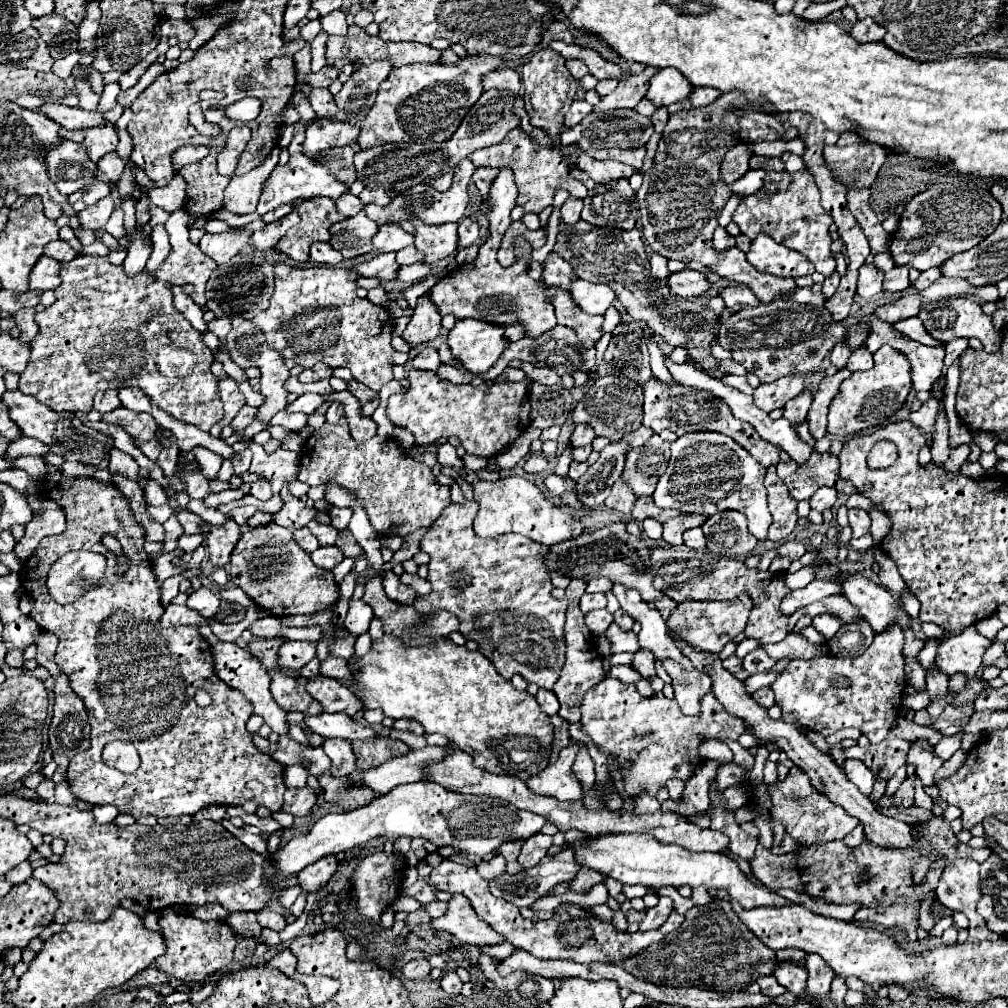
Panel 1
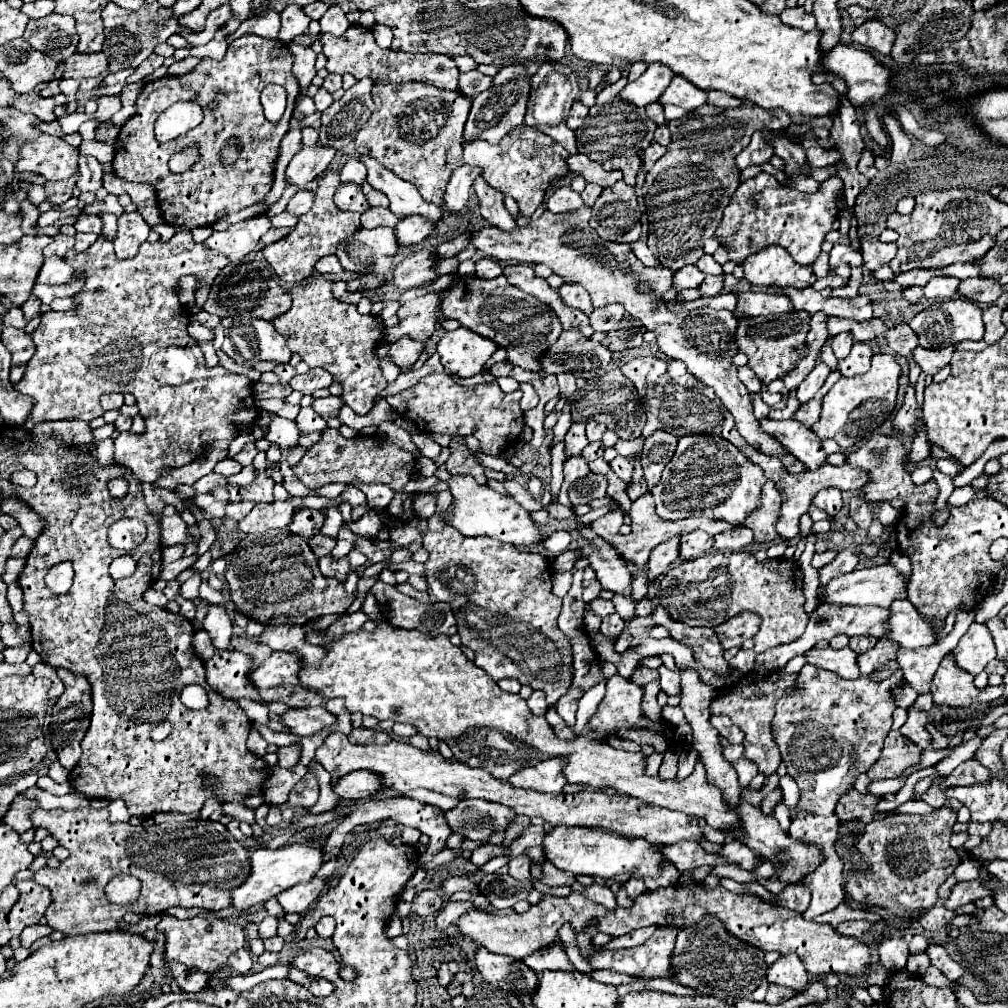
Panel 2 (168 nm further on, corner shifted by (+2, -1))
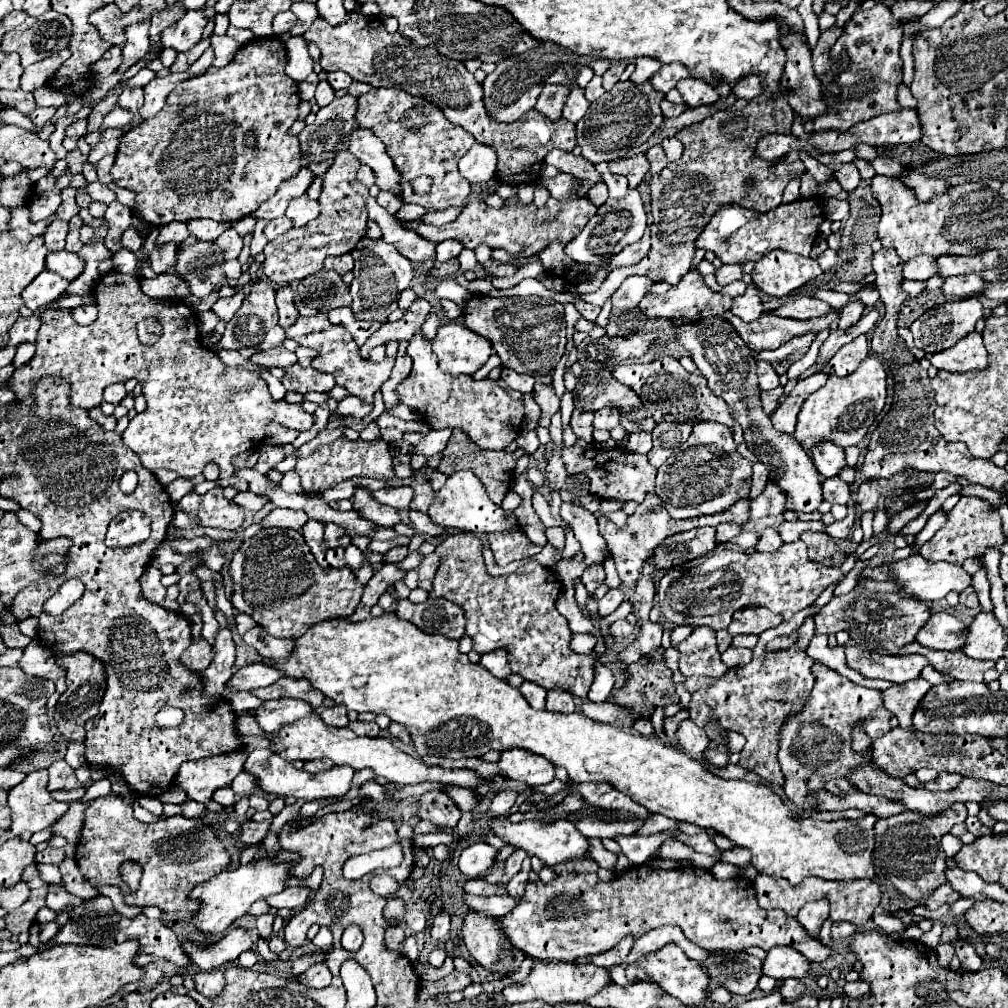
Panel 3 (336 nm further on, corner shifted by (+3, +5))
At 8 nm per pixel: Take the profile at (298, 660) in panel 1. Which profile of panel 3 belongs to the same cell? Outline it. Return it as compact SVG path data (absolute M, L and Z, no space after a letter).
M255 663L255 665L237 669L233 677L227 681L227 685L233 687L235 691L251 691L255 687L267 687L275 683L279 677L283 677L283 673L277 671L273 665Z

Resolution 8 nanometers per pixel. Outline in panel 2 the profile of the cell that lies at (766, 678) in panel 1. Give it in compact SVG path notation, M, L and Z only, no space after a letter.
M798 655L798 657L794 657L794 659L790 659L782 669L778 669L776 673L780 673L778 677L782 677L782 675L796 675L800 669L802 669L802 665L806 663L806 659L802 657L802 655Z

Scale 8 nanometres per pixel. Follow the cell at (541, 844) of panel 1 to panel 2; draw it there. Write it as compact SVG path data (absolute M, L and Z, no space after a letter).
M522 853L514 859L510 859L508 873L516 879L526 879L526 877L530 877L530 867L532 867L532 859L528 857L528 853Z

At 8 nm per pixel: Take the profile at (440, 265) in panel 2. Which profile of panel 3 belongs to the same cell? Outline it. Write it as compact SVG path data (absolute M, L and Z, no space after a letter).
M463 249L461 255L459 255L459 263L461 263L461 271L471 271L471 269L475 269L475 265L477 265L475 253L473 253L471 249Z

